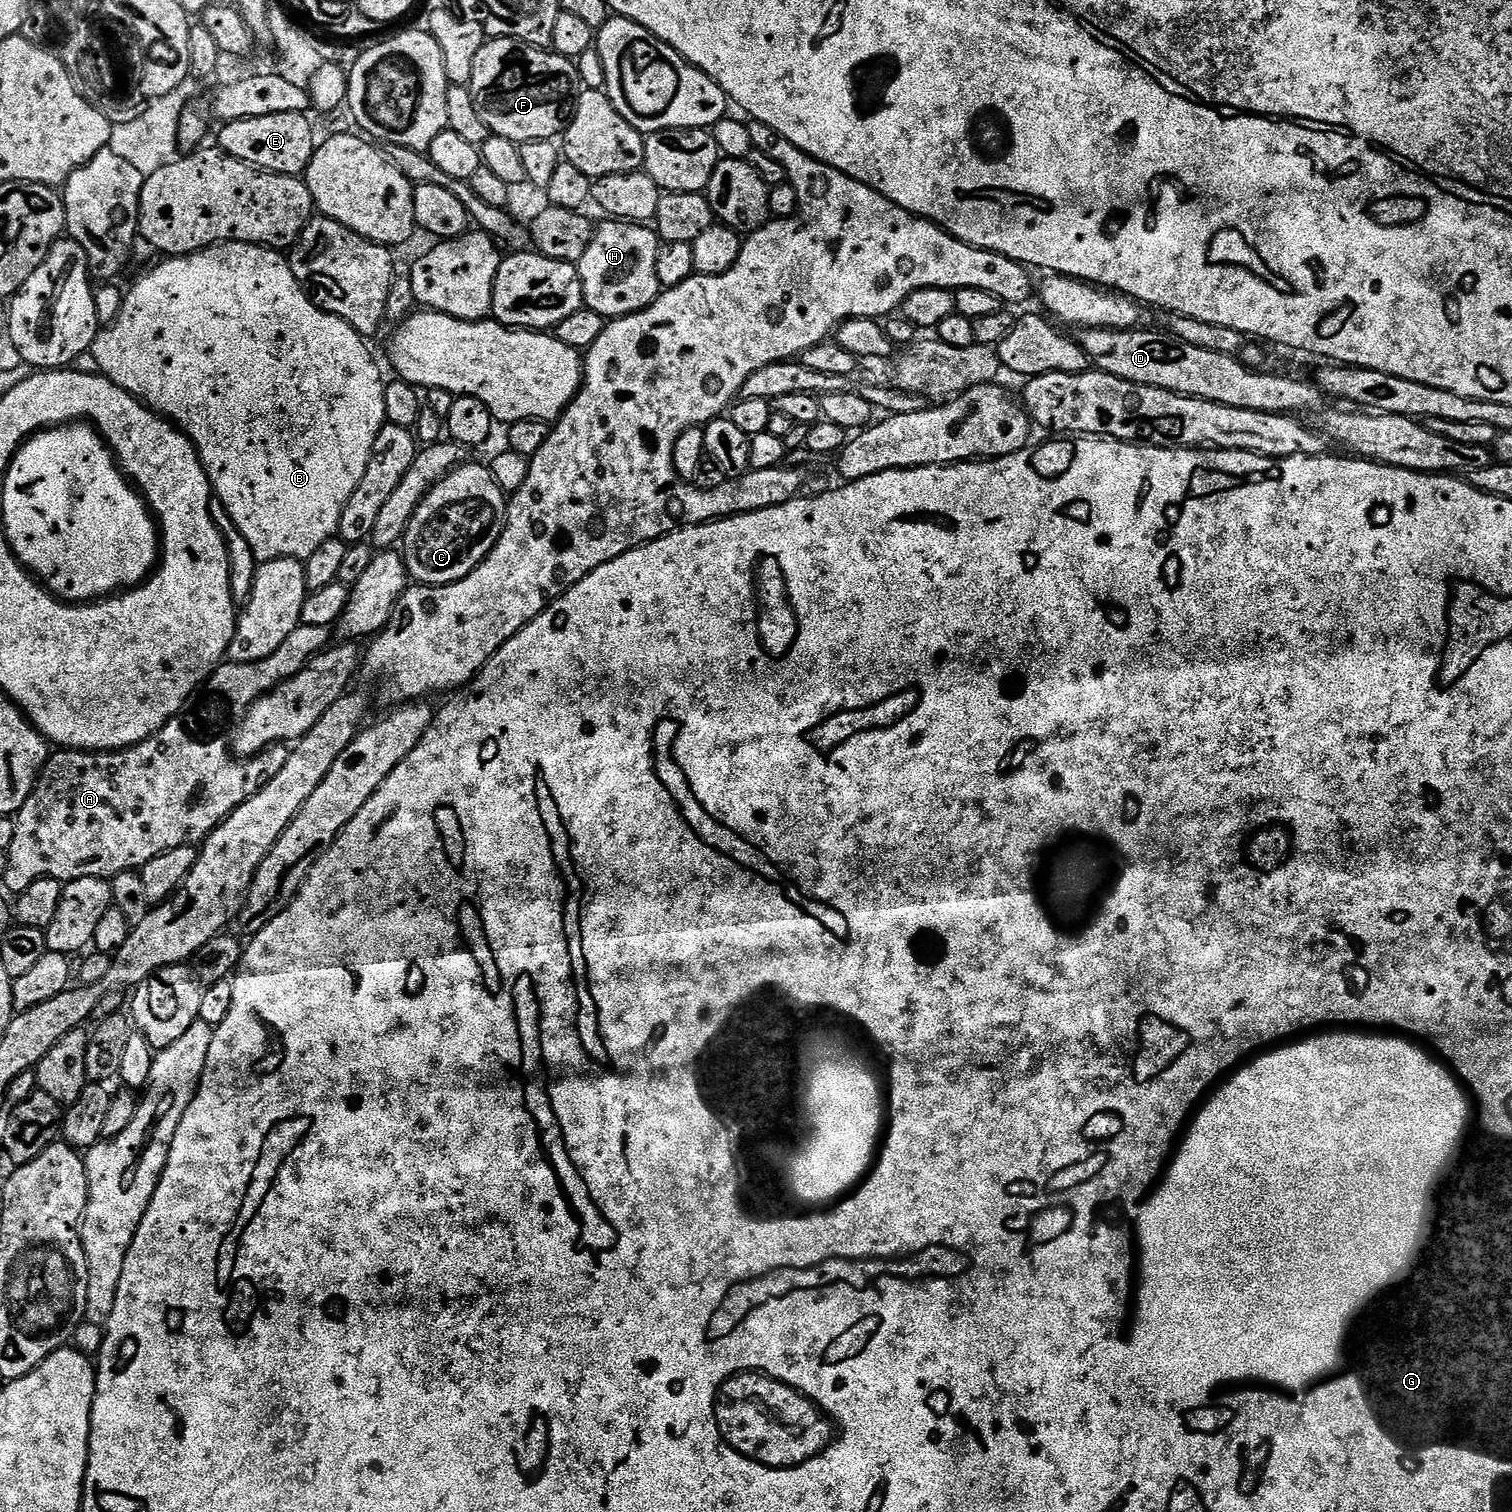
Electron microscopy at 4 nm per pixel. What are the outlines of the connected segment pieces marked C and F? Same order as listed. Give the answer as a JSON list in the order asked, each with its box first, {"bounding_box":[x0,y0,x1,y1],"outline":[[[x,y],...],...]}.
[{"bounding_box":[402,462,506,586],"outline":[[[465,462],[439,480],[422,498],[402,541],[409,577],[420,586],[453,584],[470,575],[487,558],[504,529],[506,493],[492,477],[491,467]]]},{"bounding_box":[470,35,580,145],"outline":[[[497,35],[495,39],[485,39],[482,50],[478,50],[478,54],[474,57],[474,74],[472,75],[472,83],[470,85],[472,97],[474,98],[474,110],[478,110],[482,122],[486,122],[489,133],[493,136],[510,138],[518,145],[525,144],[531,140],[552,140],[559,137],[567,129],[568,121],[572,119],[572,113],[576,111],[576,102],[578,99],[578,87],[576,88],[576,83],[580,80],[580,72],[576,69],[577,65],[565,58],[565,56],[560,56],[551,50],[534,48],[531,44],[526,44],[522,40],[511,40],[508,36],[501,35]]]}]

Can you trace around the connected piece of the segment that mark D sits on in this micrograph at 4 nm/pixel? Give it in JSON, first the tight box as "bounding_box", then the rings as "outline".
{"bounding_box":[1078,328,1322,414],"outline":[[[1085,328],[1079,333],[1078,342],[1095,371],[1122,378],[1126,382],[1177,392],[1179,396],[1197,396],[1200,400],[1255,412],[1304,414],[1300,412],[1315,413],[1321,407],[1322,393],[1315,383],[1291,380],[1288,376],[1271,376],[1268,370],[1253,370],[1241,364],[1236,356],[1214,350],[1198,350],[1198,346],[1177,340],[1164,330],[1144,331]]]}

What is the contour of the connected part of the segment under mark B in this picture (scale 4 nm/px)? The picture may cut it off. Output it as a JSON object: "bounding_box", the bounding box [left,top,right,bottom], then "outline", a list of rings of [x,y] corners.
{"bounding_box":[90,240,386,562],"outline":[[[229,240],[211,244],[209,248],[188,256],[174,256],[161,261],[149,276],[142,277],[132,289],[127,289],[124,305],[114,323],[101,327],[97,332],[90,349],[96,367],[101,376],[115,382],[152,411],[171,420],[192,439],[219,507],[221,504],[228,511],[233,526],[248,543],[256,562],[278,558],[306,561],[314,550],[318,550],[318,546],[322,546],[322,542],[333,539],[339,533],[342,510],[346,502],[350,502],[350,494],[358,490],[358,482],[362,482],[362,474],[366,474],[366,466],[374,450],[374,438],[378,438],[378,430],[382,430],[386,423],[386,380],[380,377],[380,368],[368,349],[369,341],[359,336],[350,322],[324,312],[310,299],[283,251],[265,248],[263,244]]]}

